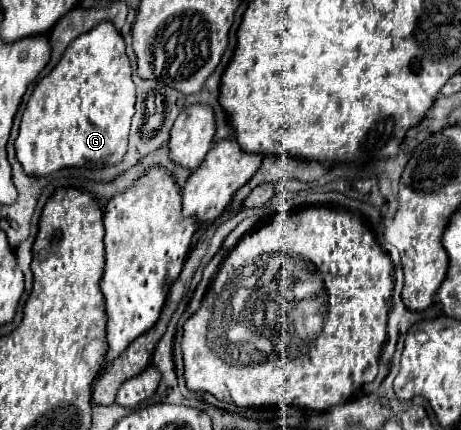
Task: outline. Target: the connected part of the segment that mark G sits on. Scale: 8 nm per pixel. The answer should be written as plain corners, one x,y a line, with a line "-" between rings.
104,21
96,25
96,29
72,41
58,65
34,87
26,103
20,133
16,139
16,157
24,173
30,177
42,177
64,167
84,167
86,163
100,163
100,167
120,163
128,147
128,131
130,119
134,115
134,103
136,87
132,80
130,59
124,51
124,39
112,23

